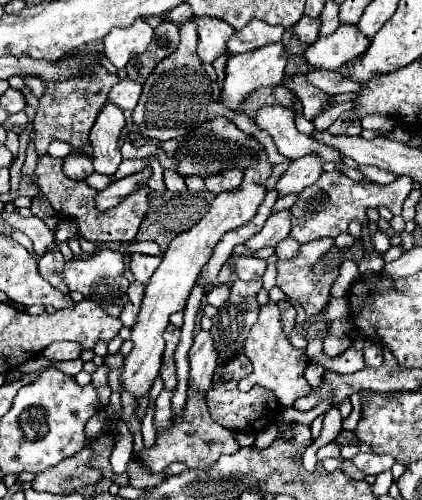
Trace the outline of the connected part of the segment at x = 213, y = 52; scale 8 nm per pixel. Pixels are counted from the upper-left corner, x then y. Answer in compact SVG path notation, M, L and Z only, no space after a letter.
M193 18L199 26L199 56L203 62L215 62L227 52L227 40L233 36L233 28L215 18Z

